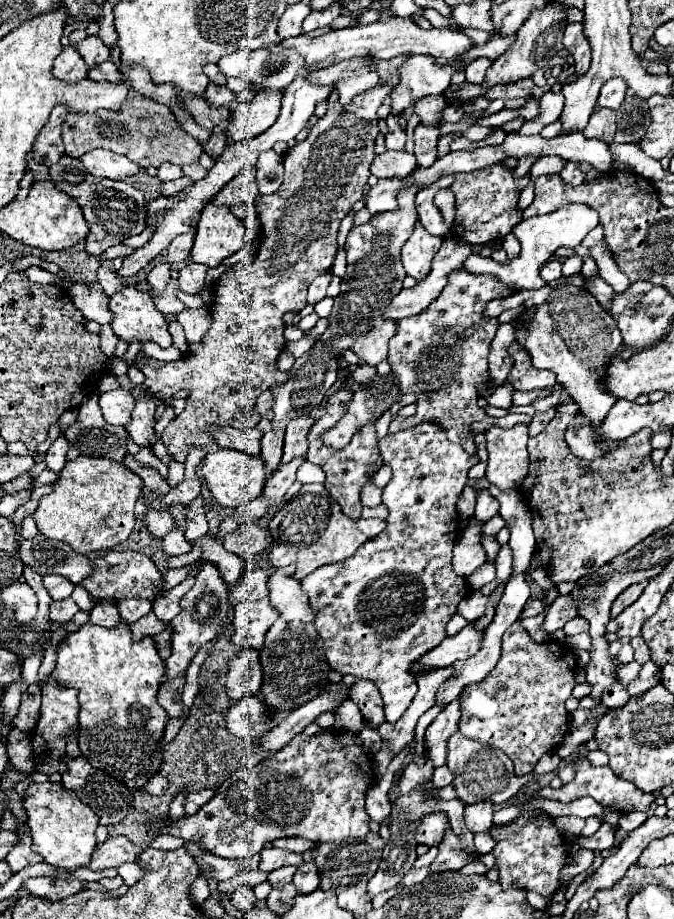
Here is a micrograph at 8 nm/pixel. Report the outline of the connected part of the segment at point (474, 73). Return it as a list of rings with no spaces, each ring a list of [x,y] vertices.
[[[485,57],[471,61],[471,63],[465,67],[467,81],[469,81],[469,83],[475,83],[475,85],[477,85],[477,83],[483,83],[483,81],[485,81],[485,71],[489,69],[489,65],[491,65],[491,61],[485,59]]]

